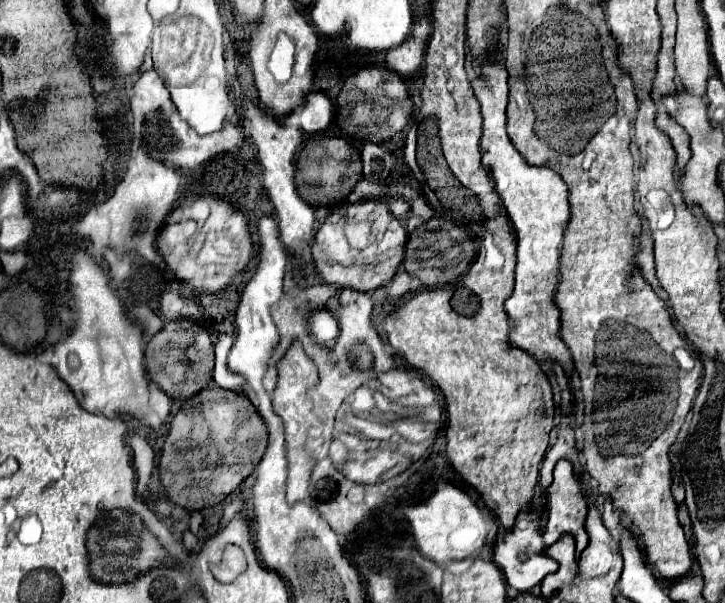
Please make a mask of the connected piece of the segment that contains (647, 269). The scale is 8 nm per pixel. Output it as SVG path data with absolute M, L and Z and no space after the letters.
M643 232L639 238L639 254L637 254L637 264L643 272L643 278L653 286L653 290L667 302L667 294L663 294L663 288L659 286L657 278L655 278L655 270L653 270L653 244L651 238Z

